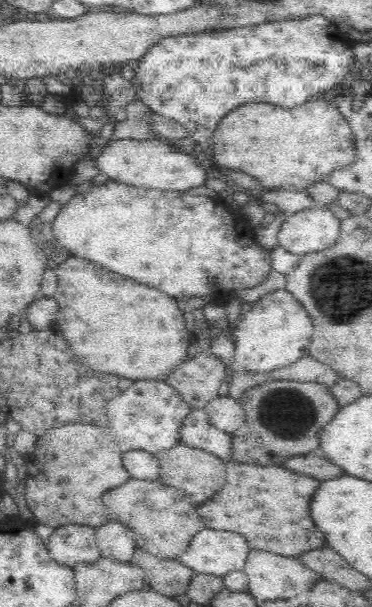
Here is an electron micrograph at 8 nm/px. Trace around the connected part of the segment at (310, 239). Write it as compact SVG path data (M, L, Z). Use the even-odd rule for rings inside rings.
M327 204L299 210L283 222L278 232L278 244L291 254L323 250L337 240L340 222Z

